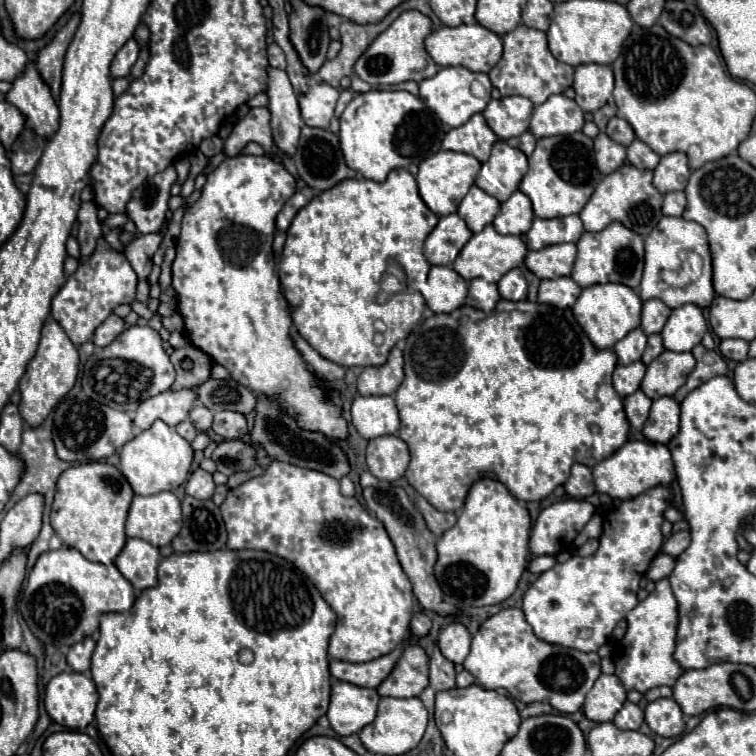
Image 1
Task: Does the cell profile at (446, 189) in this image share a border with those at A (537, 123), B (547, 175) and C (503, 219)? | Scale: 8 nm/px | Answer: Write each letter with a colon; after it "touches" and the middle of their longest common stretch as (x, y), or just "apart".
A: apart
B: apart
C: apart

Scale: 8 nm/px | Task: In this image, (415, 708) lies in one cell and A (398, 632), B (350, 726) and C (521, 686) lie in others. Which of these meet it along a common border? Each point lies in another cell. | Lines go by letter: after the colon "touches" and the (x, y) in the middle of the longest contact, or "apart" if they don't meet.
A: apart
B: touches (374, 717)
C: apart

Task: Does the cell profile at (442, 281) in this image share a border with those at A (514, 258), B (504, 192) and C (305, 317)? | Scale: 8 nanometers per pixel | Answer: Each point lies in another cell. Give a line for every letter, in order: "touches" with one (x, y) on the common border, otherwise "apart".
A: touches (459, 274)
B: apart
C: touches (421, 292)

